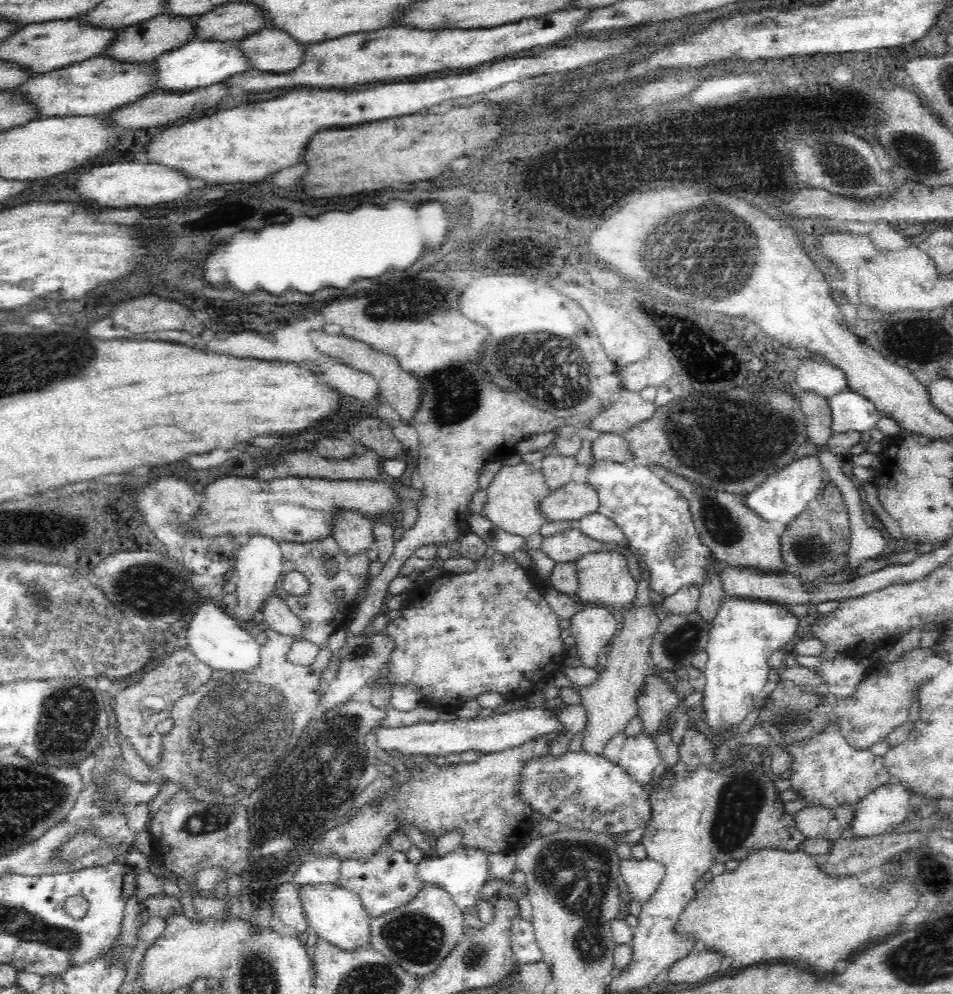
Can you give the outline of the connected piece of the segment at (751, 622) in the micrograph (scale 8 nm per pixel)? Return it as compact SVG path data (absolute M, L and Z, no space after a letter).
M723 595L716 617L711 621L709 643L705 652L708 662L703 670L706 684L703 689L703 706L705 718L714 733L722 732L726 726L737 726L744 721L751 711L762 688L768 682L768 658L776 651L791 647L794 632L798 629L800 618L790 610L788 603L780 603L776 599L760 599L758 597L727 596Z

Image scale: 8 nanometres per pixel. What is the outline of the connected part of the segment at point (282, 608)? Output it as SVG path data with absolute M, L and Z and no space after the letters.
M272 590L271 594L262 602L260 611L264 615L264 623L281 637L293 639L300 637L302 629L300 620L292 613L282 597Z

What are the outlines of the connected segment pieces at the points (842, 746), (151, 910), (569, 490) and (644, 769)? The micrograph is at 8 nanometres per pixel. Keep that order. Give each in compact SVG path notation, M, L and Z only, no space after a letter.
M834 728L826 730L822 736L808 741L805 745L792 745L788 748L782 746L782 748L788 750L793 756L791 768L793 768L794 774L790 778L791 784L793 784L792 788L801 792L802 797L800 798L804 798L808 805L814 802L821 802L826 806L840 804L840 802L857 805L870 790L874 790L877 786L882 786L891 780L886 769L882 767L883 757L876 756L870 750L855 751Z
M164 889L149 891L146 896L140 896L138 899L138 912L136 912L136 920L140 922L137 926L140 928L142 924L146 924L152 918L162 918L167 920L184 914L182 901L180 898L174 898L174 895L167 894Z
M568 482L556 490L550 490L538 502L538 513L544 522L579 521L599 508L598 495L584 482Z
M638 735L624 743L617 765L630 779L647 788L654 782L654 770L661 761L653 739Z

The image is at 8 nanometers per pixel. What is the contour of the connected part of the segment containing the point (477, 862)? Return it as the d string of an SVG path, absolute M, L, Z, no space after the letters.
M460 843L454 850L446 852L442 856L435 858L428 858L422 860L419 864L420 878L424 882L436 882L448 892L448 896L458 905L465 913L471 908L476 896L481 890L482 886L489 880L492 875L492 865L490 862L491 854L485 850L485 846L466 846Z

